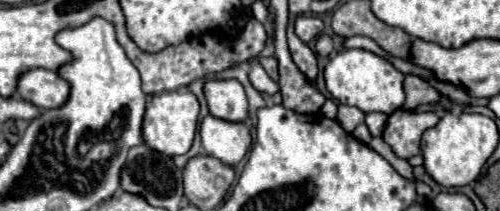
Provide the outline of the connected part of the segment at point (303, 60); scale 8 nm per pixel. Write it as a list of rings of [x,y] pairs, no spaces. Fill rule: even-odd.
[[[288,27],[288,47],[290,47],[290,53],[292,53],[292,59],[296,63],[296,67],[306,75],[310,77],[312,81],[316,79],[316,73],[318,73],[318,65],[316,65],[316,55],[312,49],[306,49],[306,45],[294,37],[292,33],[292,27]]]

